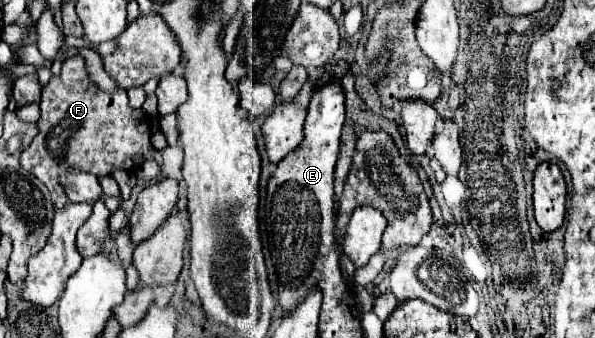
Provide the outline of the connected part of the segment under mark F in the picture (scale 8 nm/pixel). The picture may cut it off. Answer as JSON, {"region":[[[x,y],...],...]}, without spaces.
{"region":[[[65,59],[61,73],[57,77],[51,77],[49,85],[43,89],[39,135],[33,139],[29,149],[25,149],[21,153],[21,167],[25,171],[33,173],[39,181],[43,181],[47,185],[51,199],[55,203],[55,209],[61,209],[67,203],[67,195],[59,187],[57,179],[59,179],[59,175],[63,173],[65,167],[75,165],[83,171],[89,171],[97,177],[103,177],[103,175],[109,175],[109,171],[115,169],[115,167],[133,171],[137,167],[141,155],[147,155],[147,159],[155,159],[157,163],[161,163],[161,153],[151,147],[149,137],[151,137],[151,127],[149,127],[149,119],[147,119],[145,111],[133,109],[129,105],[125,89],[119,89],[115,93],[103,93],[89,81],[89,77],[85,73],[83,59]]]}

